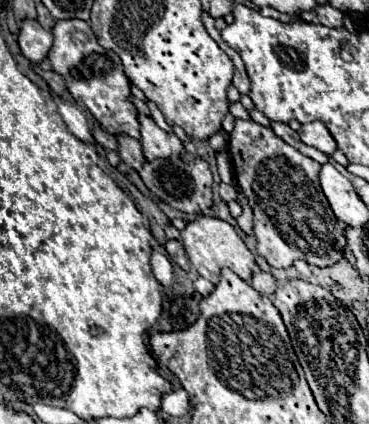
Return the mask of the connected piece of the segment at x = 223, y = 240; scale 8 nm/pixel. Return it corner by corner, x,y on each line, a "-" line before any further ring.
199,216
195,222
189,222
185,230
181,230
181,242
185,246
185,252
193,264
193,268
199,272
199,276
207,278
209,282
217,284
221,276
221,268
231,268
239,278
245,282
251,282
251,272
255,266
255,256
249,252
245,242
239,238
239,234
233,230
231,224
211,218
211,216

